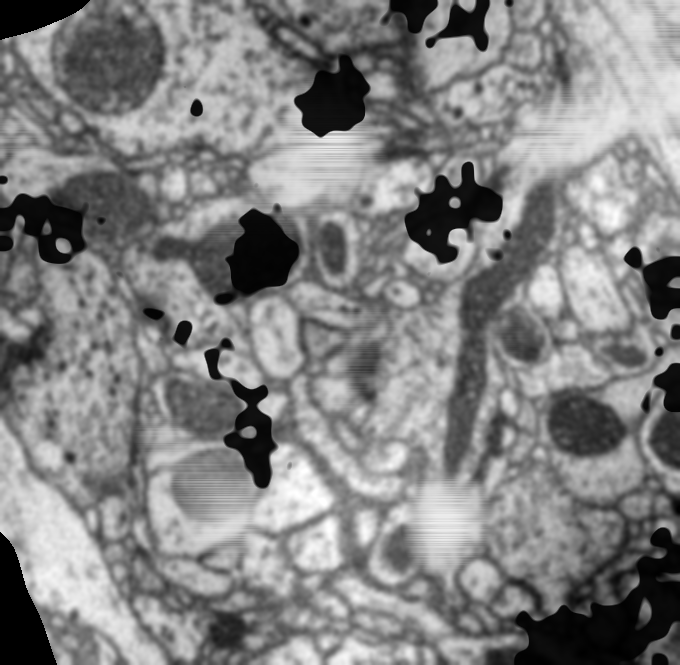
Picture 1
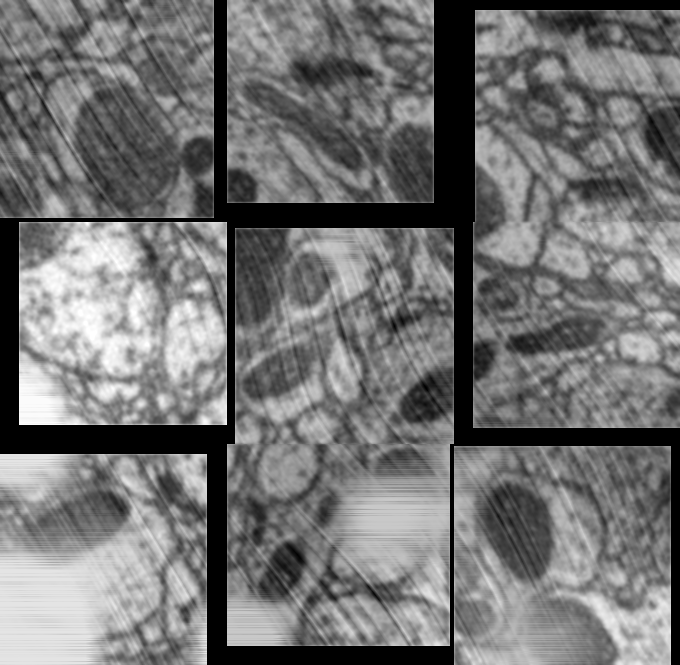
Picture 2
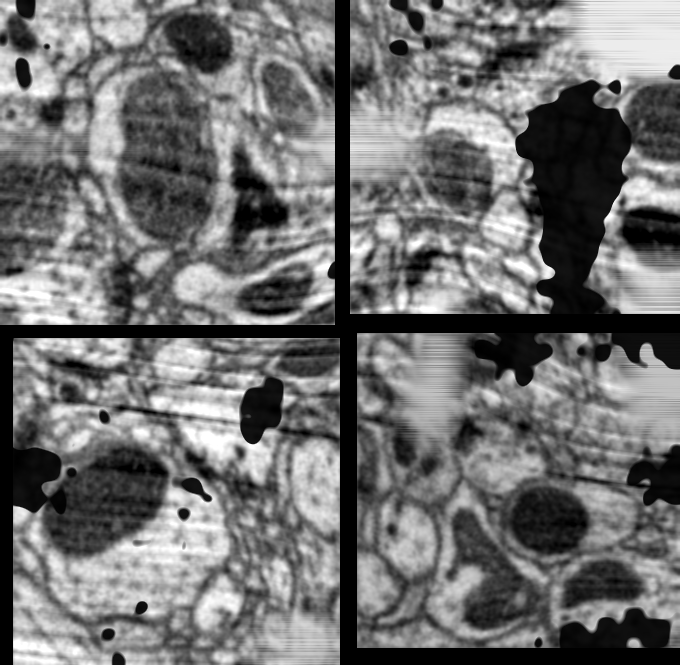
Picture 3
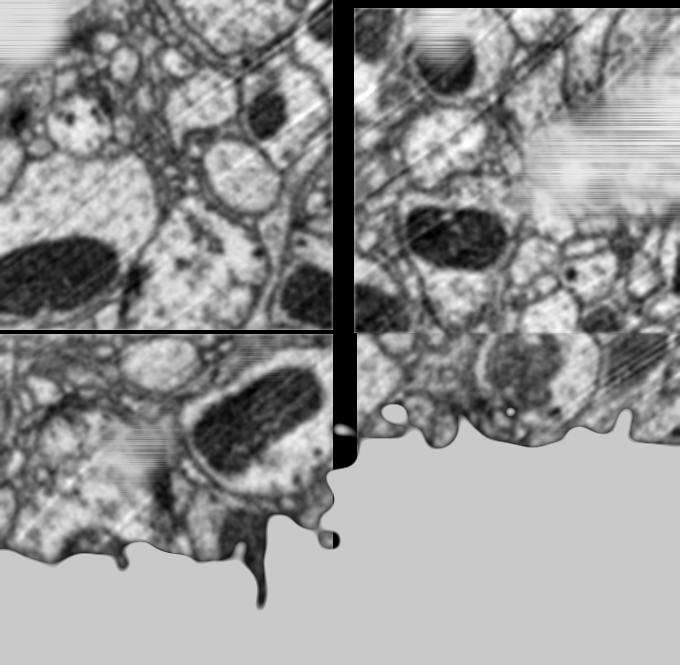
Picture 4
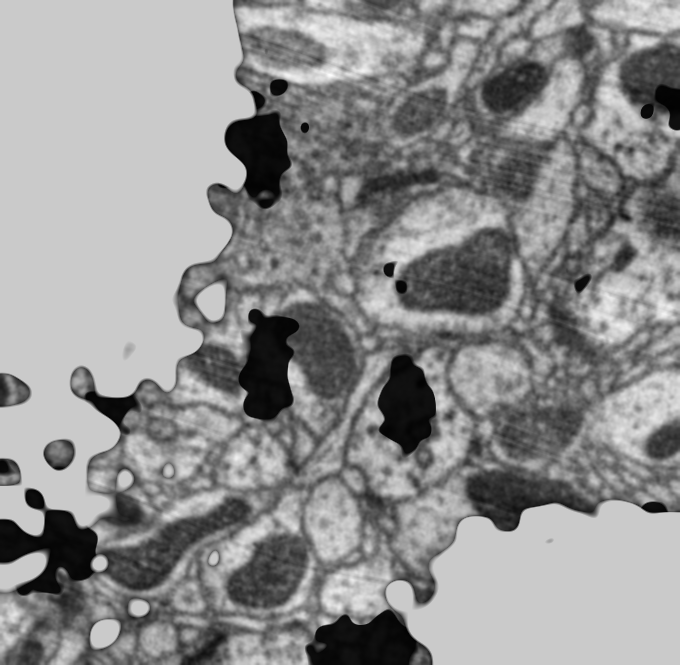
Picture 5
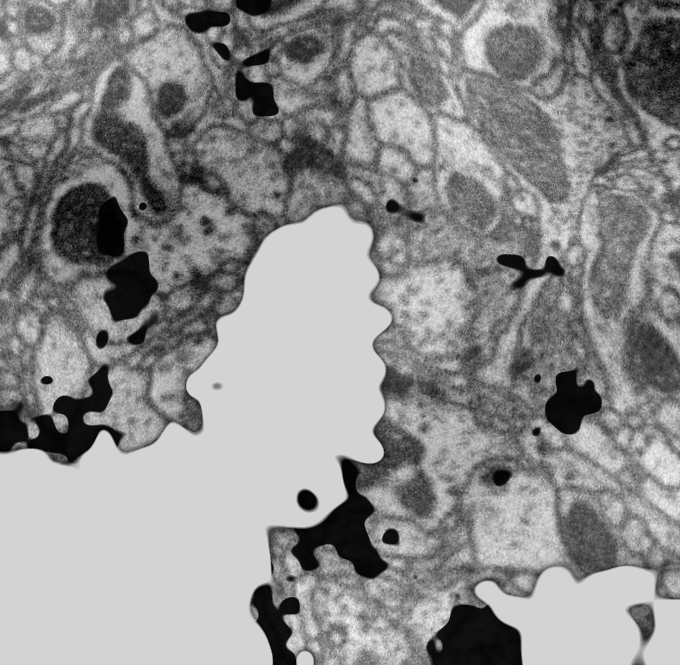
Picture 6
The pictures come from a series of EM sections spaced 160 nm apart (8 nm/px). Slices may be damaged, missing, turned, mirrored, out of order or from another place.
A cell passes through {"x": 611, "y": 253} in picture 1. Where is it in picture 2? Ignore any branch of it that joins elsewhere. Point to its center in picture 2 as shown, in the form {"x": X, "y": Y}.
{"x": 462, "y": 601}

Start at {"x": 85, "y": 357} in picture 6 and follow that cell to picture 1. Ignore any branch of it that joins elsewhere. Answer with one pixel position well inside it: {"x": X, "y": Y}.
{"x": 593, "y": 298}

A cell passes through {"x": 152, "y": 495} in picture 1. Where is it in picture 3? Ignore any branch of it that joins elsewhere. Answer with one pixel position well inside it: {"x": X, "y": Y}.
{"x": 467, "y": 154}

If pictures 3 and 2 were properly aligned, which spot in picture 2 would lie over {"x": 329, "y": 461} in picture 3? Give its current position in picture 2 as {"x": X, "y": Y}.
{"x": 307, "y": 462}

